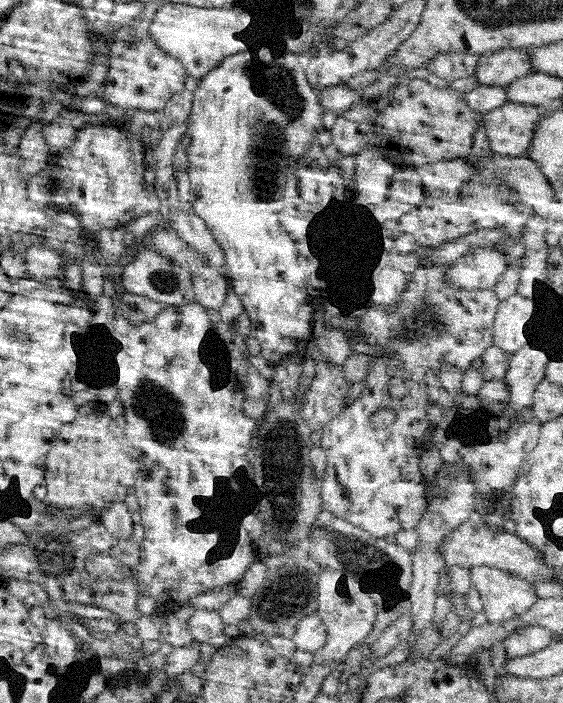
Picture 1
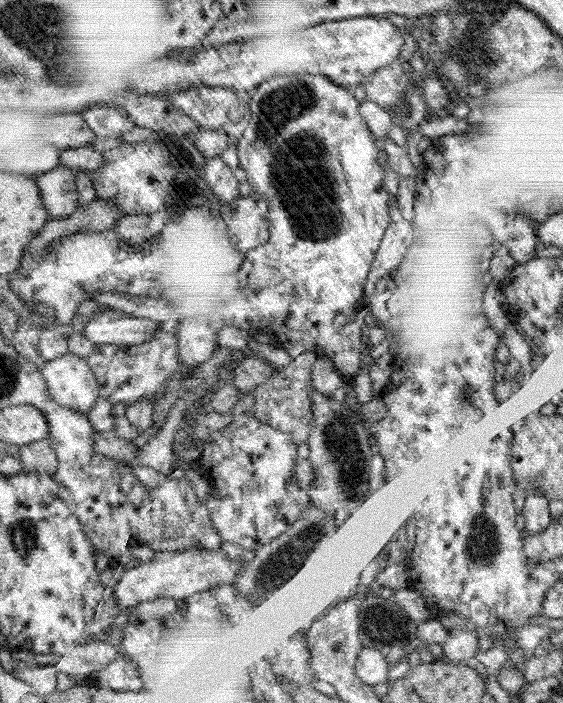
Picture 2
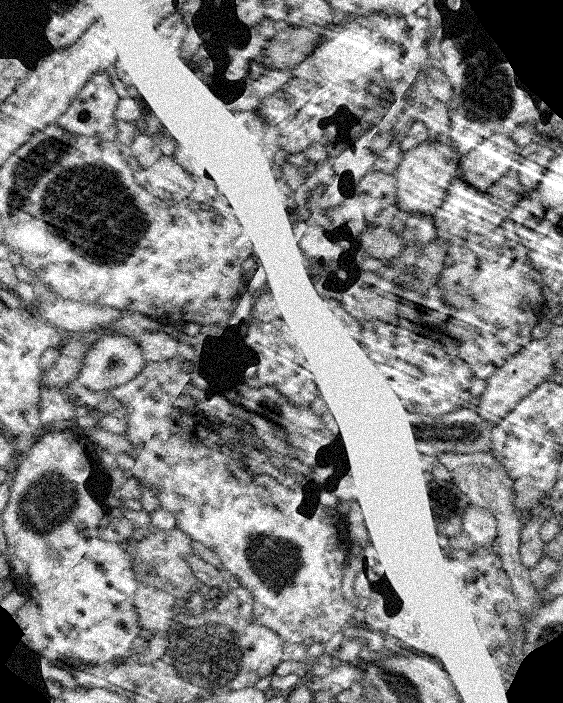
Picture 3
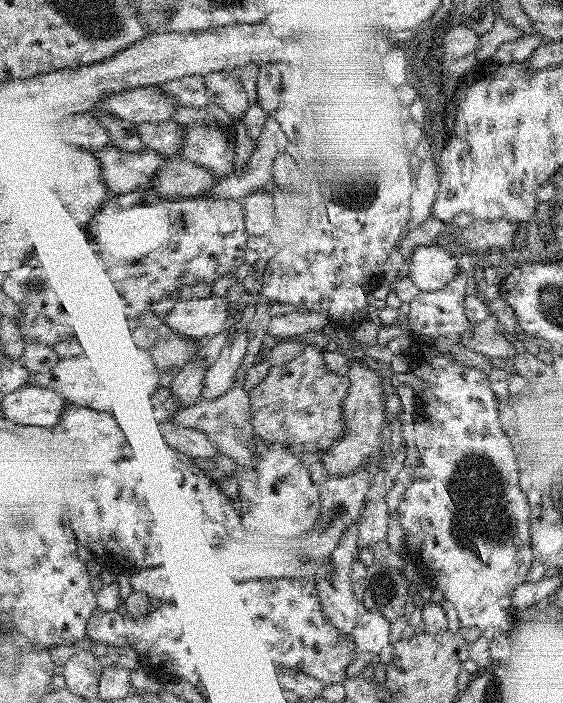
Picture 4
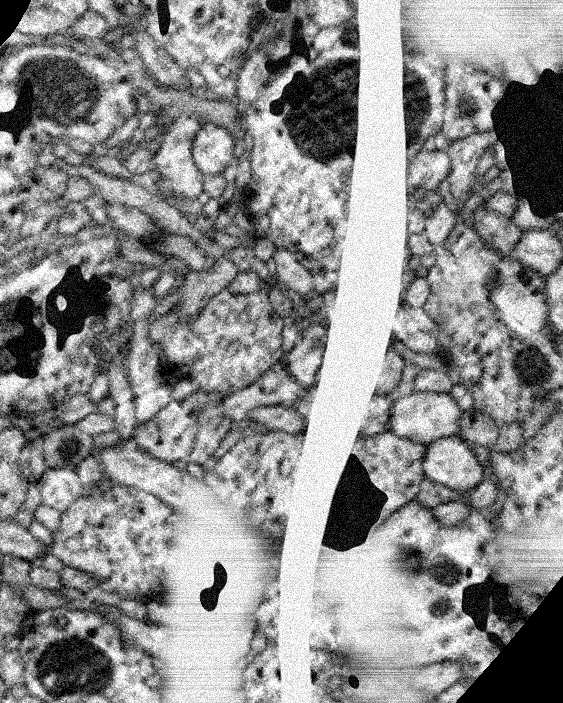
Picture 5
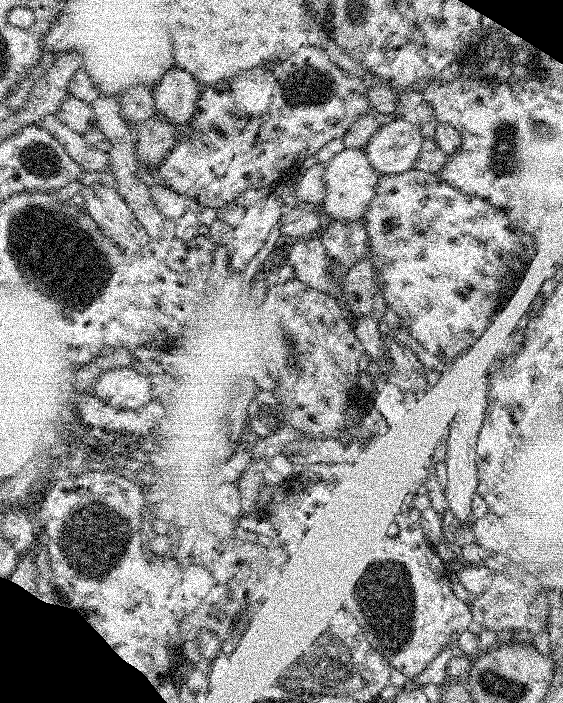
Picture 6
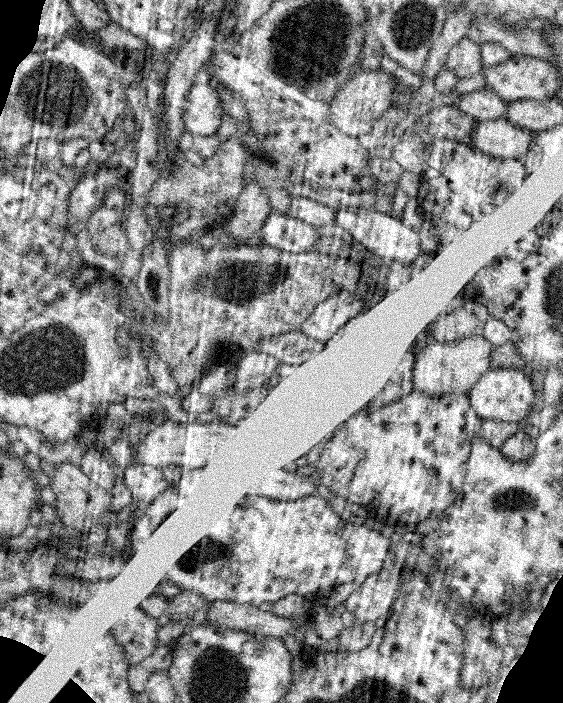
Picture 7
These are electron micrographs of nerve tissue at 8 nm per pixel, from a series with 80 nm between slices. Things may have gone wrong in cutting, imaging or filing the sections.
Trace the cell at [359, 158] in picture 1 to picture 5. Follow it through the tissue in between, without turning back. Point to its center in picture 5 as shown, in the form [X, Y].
[437, 226]

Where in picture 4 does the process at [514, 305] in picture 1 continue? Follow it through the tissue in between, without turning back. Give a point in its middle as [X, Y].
[92, 384]

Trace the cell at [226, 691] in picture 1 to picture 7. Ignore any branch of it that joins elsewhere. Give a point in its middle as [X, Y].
[81, 503]

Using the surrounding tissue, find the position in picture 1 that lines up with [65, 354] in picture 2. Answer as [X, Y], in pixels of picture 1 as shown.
[514, 297]

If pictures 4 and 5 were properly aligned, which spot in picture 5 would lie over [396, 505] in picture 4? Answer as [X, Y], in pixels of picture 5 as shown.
[97, 380]

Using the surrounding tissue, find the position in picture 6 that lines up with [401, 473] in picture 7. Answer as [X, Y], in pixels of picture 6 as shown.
[459, 261]

